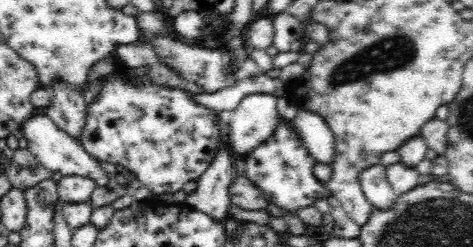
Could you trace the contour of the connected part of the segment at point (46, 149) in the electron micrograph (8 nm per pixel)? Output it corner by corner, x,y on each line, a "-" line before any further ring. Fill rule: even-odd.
32,115
27,118
19,130
19,136
27,139
27,148
35,155
39,162
51,172
58,172
66,176
91,177
96,186
113,185
112,177
73,137
58,127
47,115

